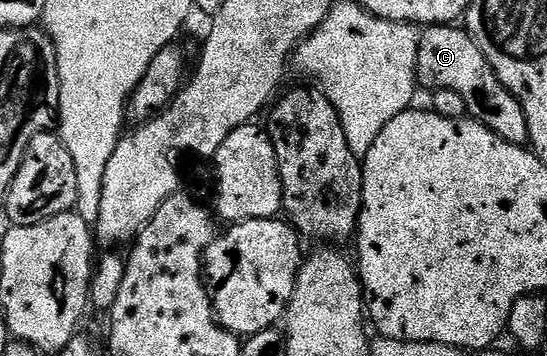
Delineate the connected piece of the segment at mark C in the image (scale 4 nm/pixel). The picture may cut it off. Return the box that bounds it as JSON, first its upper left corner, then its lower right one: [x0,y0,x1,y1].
[417,26,531,145]

